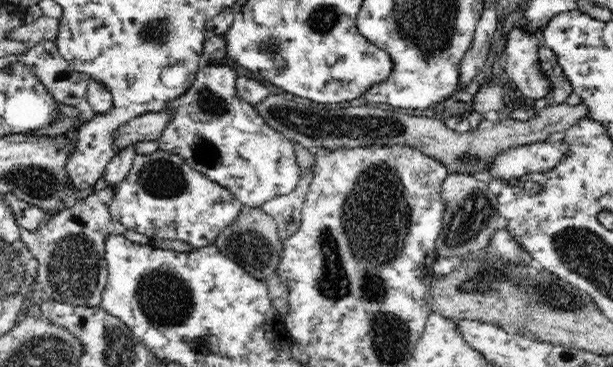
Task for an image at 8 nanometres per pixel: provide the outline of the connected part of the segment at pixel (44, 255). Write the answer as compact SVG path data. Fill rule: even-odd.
M105 187L102 190L95 191L94 193L88 195L86 198L82 199L80 202L77 202L75 206L72 208L61 210L59 212L55 212L53 215L48 216L48 220L44 222L35 232L32 230L22 230L21 229L21 240L27 245L27 248L34 254L34 257L38 260L38 277L37 283L39 285L39 289L43 290L49 298L55 300L57 302L64 302L70 304L71 306L100 306L101 297L105 286L107 286L108 280L108 266L105 260L105 249L104 242L107 238L112 235L123 235L126 231L126 228L121 225L118 221L113 219L113 216L110 214L110 205L111 201L114 197L114 188L113 187Z

